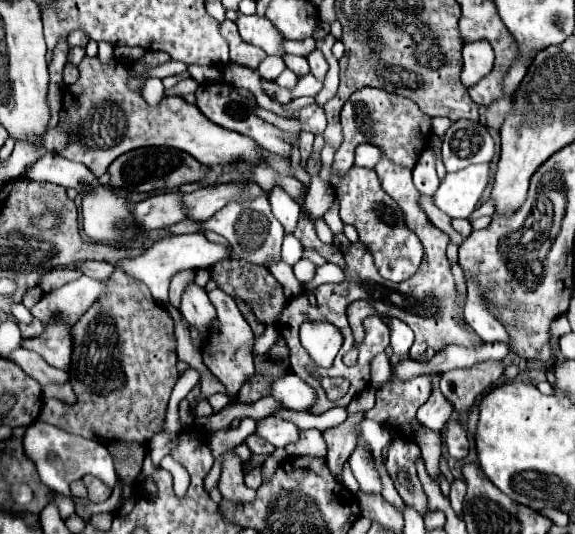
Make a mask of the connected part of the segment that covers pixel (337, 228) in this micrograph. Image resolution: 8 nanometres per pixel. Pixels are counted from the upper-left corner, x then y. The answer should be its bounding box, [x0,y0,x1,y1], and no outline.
[323,189,344,234]

